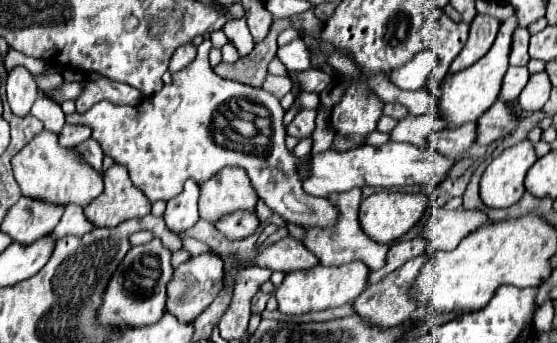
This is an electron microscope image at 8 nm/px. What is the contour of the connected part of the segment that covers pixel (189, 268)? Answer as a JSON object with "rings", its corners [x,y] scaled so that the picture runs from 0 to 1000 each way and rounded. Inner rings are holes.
{"rings":[[[361,741],[325,770],[300,828],[300,910],[321,939],[346,939],[400,845],[400,758],[382,741]]]}

